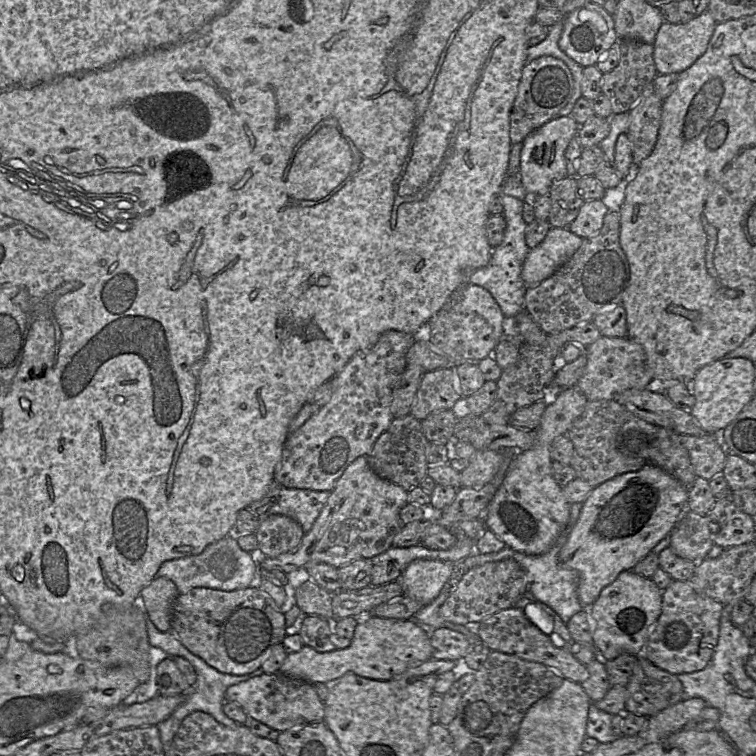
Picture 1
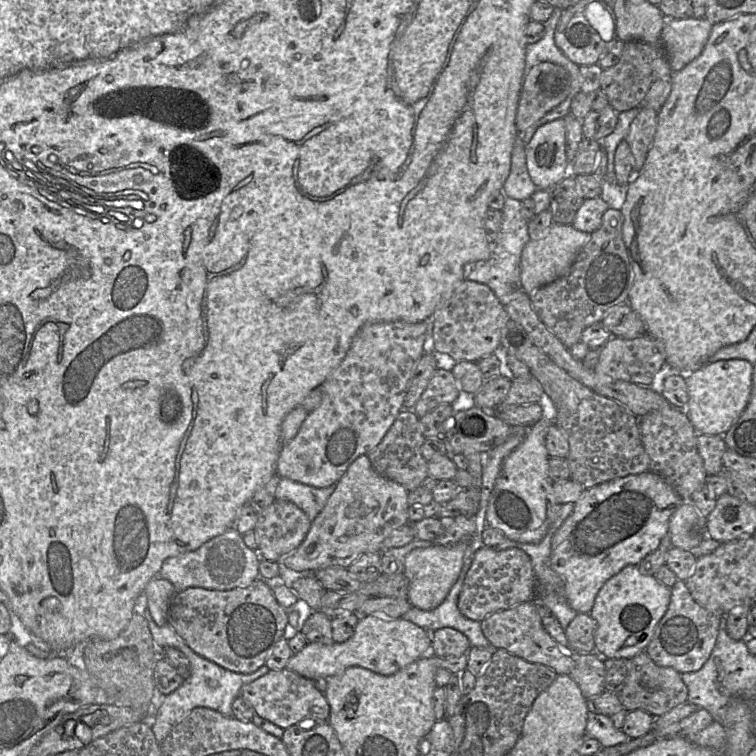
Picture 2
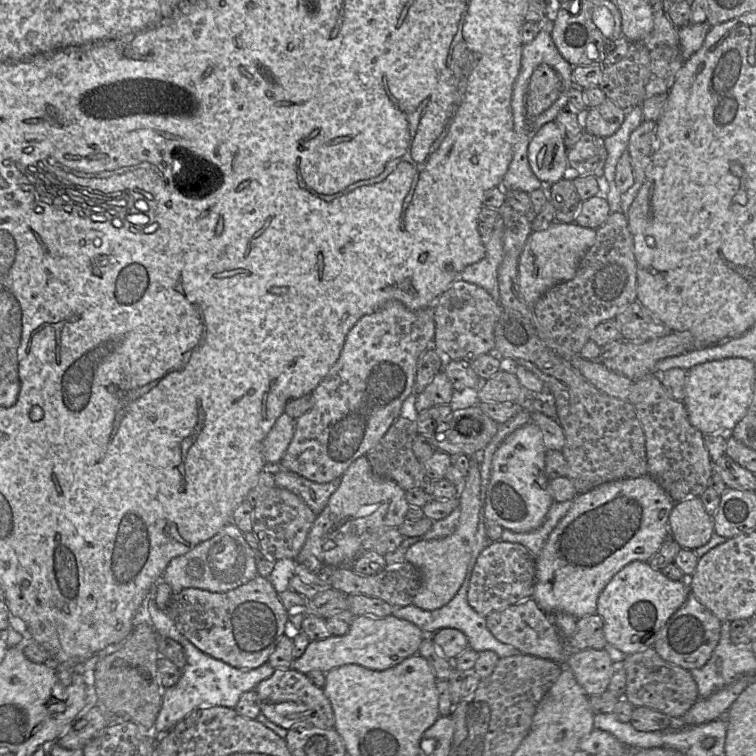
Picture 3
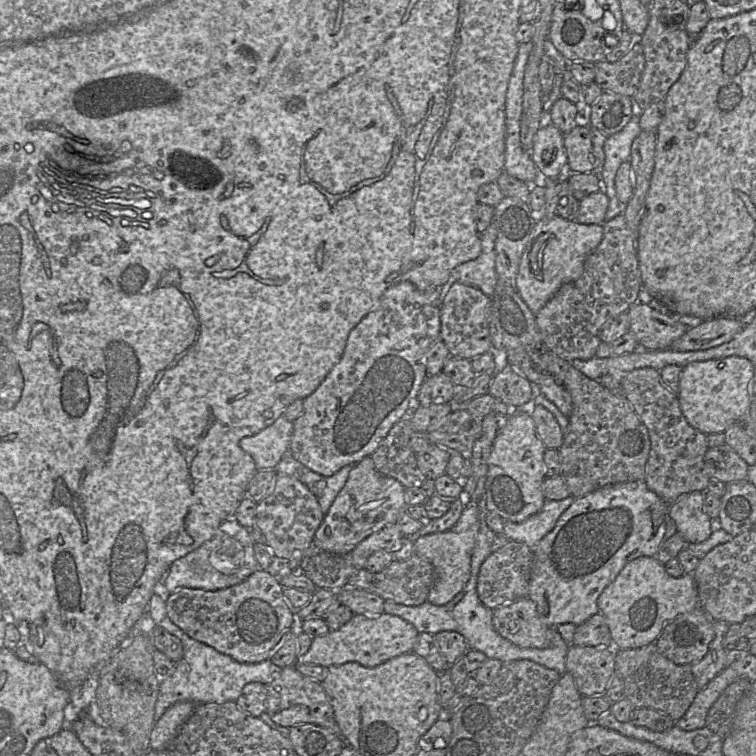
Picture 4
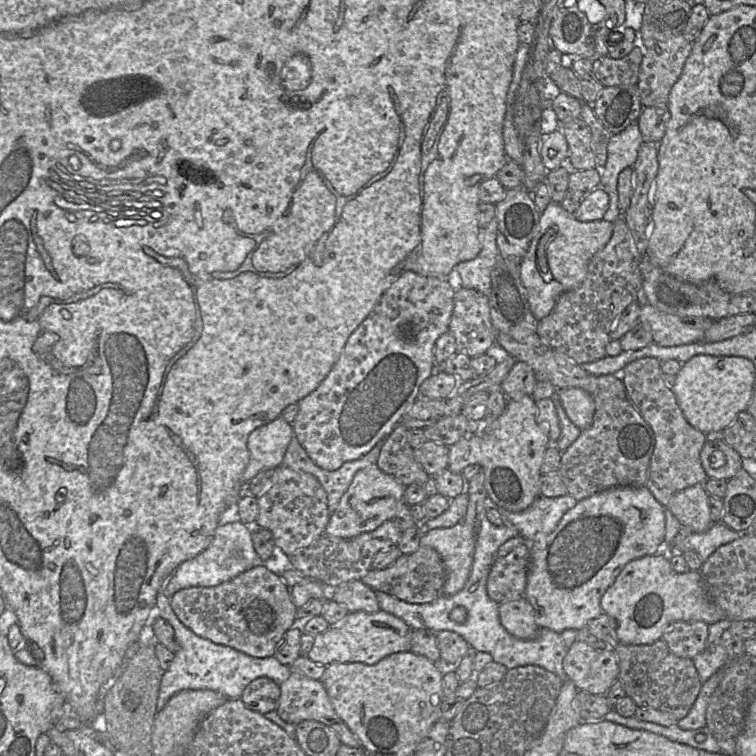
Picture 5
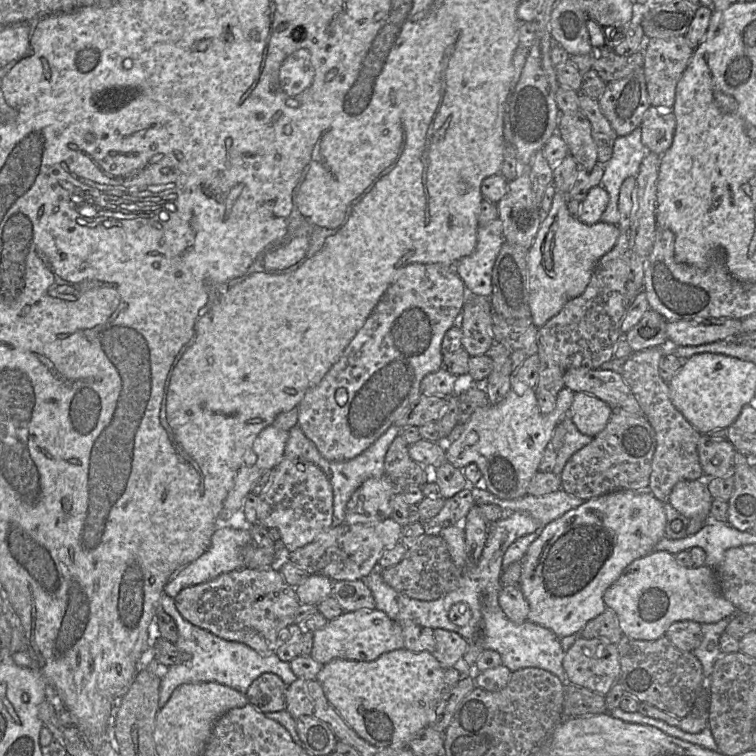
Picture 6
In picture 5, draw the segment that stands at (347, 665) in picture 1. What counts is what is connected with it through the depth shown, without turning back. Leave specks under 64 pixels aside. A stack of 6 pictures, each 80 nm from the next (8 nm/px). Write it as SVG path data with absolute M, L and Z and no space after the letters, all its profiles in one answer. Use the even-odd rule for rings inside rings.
M381 609L375 613L349 612L342 621L314 637L307 657L324 666L334 662L372 665L393 653L410 651L411 636L412 629L402 619Z

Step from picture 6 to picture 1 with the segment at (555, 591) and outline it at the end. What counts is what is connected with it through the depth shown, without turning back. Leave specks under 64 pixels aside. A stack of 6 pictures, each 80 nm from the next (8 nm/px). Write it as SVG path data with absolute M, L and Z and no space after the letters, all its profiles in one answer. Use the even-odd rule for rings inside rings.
M647 462L641 469L619 474L593 487L581 503L579 517L570 529L560 549L558 563L561 567L578 572L578 598L582 610L598 598L601 590L613 582L624 570L632 570L635 564L676 526L688 509L688 489L668 472Z

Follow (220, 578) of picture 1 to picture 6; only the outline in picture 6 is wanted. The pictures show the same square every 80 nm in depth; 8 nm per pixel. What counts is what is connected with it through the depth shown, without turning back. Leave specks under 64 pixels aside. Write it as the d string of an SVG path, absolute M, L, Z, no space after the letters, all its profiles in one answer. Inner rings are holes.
M218 527L212 534L207 550L194 561L180 568L164 586L164 593L172 598L186 587L204 583L220 574L244 567L243 549L253 543L250 530L233 527Z

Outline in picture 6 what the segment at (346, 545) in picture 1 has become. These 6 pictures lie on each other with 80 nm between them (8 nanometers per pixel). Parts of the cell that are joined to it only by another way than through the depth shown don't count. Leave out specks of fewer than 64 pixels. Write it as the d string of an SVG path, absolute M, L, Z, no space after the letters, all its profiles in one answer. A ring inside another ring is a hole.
M386 474L365 480L347 503L344 523L377 523L390 518L391 498L398 490Z

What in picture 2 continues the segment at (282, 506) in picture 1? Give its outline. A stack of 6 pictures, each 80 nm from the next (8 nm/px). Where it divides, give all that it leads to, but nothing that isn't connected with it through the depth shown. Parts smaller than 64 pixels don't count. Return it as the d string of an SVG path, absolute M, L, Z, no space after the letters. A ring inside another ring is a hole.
M280 478L276 488L275 499L294 503L312 522L326 505L335 487L336 484L325 488L317 488L288 478Z

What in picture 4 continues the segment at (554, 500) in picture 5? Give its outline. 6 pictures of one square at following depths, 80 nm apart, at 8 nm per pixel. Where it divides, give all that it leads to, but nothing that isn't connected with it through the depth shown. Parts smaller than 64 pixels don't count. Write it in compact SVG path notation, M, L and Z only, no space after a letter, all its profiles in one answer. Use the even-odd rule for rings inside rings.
M573 496L562 500L545 500L543 507L522 522L503 519L503 534L511 541L523 542L531 549L555 527L559 517L574 502Z

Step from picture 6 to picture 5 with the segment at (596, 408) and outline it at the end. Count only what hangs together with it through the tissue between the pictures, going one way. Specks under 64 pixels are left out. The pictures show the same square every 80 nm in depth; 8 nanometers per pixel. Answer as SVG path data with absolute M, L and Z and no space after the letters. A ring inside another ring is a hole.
M581 388L557 389L556 396L569 419L581 430L588 428L595 412L595 402L587 391Z

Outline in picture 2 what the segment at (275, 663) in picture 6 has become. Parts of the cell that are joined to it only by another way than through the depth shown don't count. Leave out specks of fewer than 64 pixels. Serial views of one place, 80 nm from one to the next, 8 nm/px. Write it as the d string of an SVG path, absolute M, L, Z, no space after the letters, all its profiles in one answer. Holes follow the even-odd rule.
M147 607L143 614L147 620L156 647L159 650L167 646L175 647L187 657L190 663L190 674L184 679L182 684L175 691L162 696L155 702L151 727L159 747L169 732L196 707L210 708L224 716L231 717L232 703L239 696L241 687L269 672L269 668L265 665L248 674L237 673L222 668L195 653L168 623L162 626L157 625L152 619Z

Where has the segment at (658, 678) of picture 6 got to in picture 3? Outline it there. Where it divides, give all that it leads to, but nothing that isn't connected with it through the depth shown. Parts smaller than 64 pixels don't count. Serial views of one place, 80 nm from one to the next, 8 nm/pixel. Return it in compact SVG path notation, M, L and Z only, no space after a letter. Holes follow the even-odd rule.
M653 647L623 656L626 674L624 698L634 707L648 707L673 720L680 719L699 698L698 689L689 670L663 660Z

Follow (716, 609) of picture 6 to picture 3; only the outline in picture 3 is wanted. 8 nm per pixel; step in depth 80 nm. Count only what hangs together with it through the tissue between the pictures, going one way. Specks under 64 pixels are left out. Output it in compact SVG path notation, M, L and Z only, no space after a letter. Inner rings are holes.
M635 560L625 565L612 577L597 599L596 614L599 614L603 619L603 632L607 645L616 648L623 655L641 652L652 647L660 629L690 594L686 579L688 578L670 580L661 570L651 568L648 561ZM633 635L638 637L637 642L631 641Z

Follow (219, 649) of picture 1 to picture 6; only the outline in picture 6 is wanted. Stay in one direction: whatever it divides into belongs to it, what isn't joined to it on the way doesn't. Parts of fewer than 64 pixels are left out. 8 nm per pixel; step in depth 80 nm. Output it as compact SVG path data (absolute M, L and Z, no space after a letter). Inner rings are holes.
M247 567L183 588L174 602L182 617L194 626L224 640L243 643L263 656L275 653L280 633L294 624L300 606L295 588L285 582L279 571Z

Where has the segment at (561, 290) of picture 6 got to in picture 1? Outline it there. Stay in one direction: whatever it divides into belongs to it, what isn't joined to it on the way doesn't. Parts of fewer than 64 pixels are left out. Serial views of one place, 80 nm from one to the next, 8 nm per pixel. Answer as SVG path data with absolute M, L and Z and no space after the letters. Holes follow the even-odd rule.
M551 227L544 240L529 250L521 276L528 287L535 287L566 263L582 245L583 238L568 228Z

